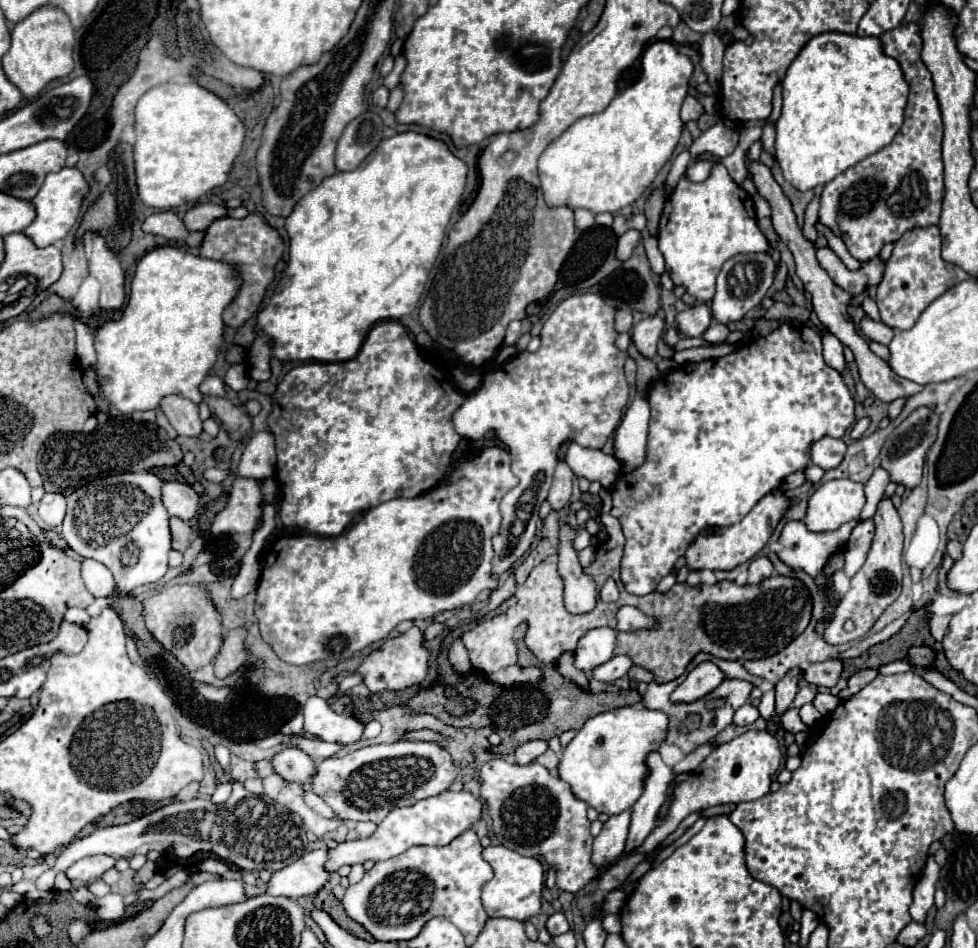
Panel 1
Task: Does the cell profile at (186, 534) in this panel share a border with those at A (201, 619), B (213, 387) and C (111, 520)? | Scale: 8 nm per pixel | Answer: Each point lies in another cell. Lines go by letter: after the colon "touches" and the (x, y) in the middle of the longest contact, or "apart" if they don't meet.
A: apart
B: apart
C: touches (170, 533)

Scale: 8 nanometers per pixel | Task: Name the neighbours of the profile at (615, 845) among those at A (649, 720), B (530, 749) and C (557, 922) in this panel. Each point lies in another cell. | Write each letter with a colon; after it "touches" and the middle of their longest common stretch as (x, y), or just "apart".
A: touches (619, 811)
B: apart
C: apart

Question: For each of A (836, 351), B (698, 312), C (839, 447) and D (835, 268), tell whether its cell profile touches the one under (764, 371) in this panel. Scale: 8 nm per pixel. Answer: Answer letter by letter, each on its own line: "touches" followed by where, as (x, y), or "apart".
A: touches (824, 358)
B: apart
C: touches (820, 439)
D: apart

